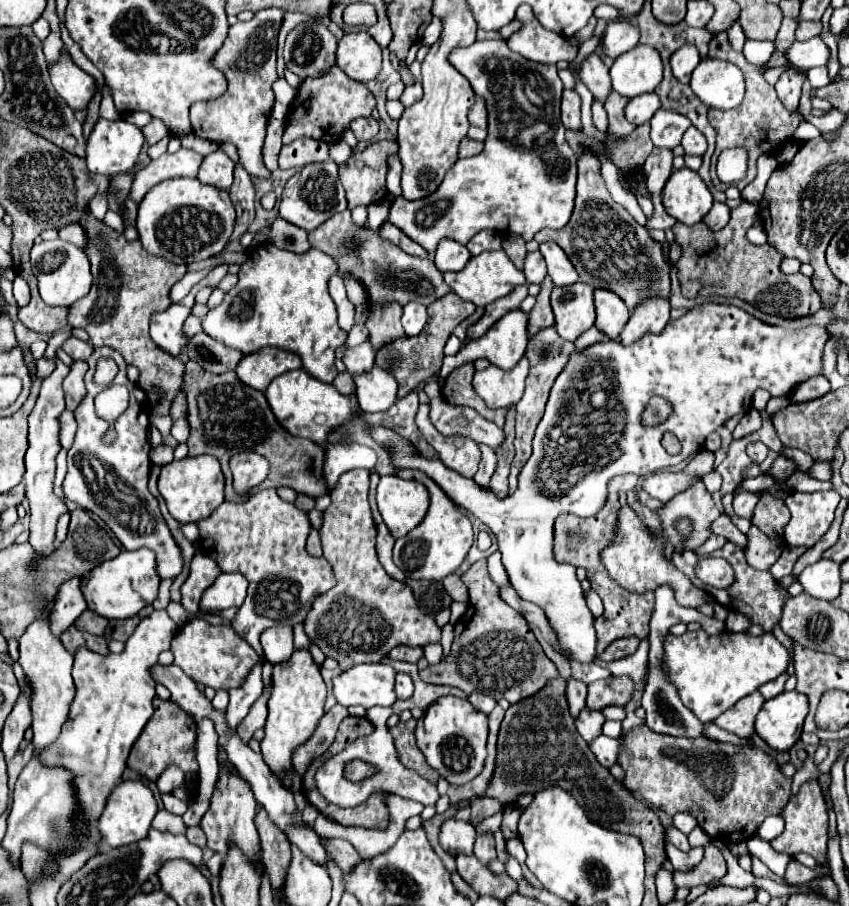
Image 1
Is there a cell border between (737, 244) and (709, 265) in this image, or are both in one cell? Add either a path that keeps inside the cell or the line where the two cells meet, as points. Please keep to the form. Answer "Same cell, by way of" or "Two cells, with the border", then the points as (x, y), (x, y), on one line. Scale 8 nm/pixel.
Same cell, by way of (720, 251)

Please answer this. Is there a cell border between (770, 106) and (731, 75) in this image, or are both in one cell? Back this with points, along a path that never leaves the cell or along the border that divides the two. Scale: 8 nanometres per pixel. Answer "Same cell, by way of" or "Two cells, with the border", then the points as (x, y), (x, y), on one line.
Two cells, with the border (709, 55), (712, 58), (727, 60), (735, 64), (742, 70), (745, 78), (745, 96), (737, 108), (731, 110), (709, 108)

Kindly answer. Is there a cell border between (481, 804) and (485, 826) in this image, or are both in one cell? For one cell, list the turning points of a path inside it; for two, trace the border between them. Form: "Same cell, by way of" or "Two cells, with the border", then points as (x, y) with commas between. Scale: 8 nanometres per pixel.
Two cells, with the border (476, 827), (482, 820), (485, 820), (486, 818), (489, 818), (490, 816), (497, 814), (498, 812), (503, 813)

